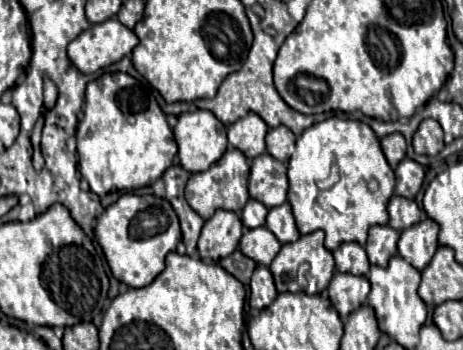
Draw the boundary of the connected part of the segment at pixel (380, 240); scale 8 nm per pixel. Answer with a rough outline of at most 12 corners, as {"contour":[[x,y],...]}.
{"contour":[[372,226],[366,244],[370,264],[386,268],[398,236],[390,226]]}

